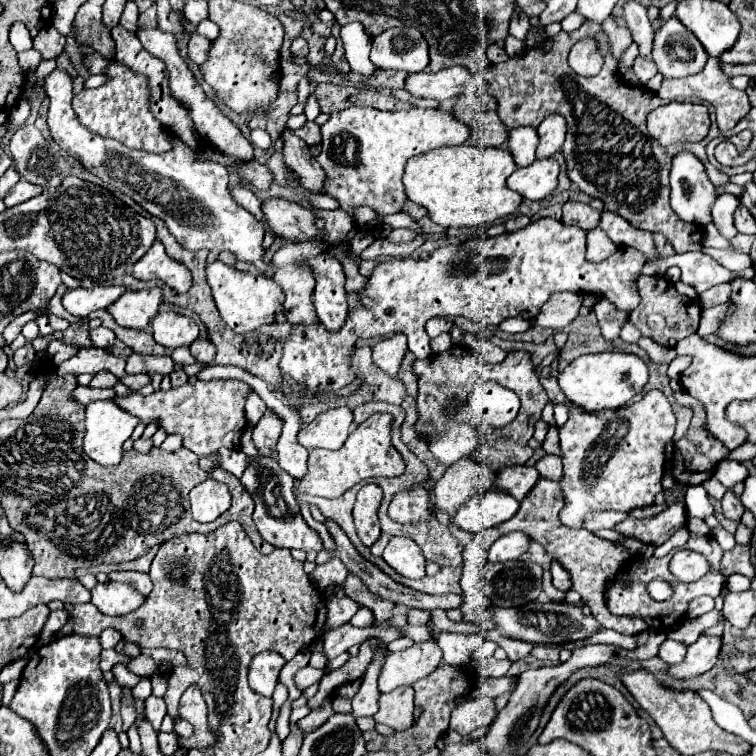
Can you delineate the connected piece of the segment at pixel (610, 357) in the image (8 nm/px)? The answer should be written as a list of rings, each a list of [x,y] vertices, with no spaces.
[[[596,352],[578,356],[570,362],[558,376],[560,390],[566,398],[574,404],[584,408],[586,412],[600,412],[600,410],[618,410],[626,406],[648,382],[648,366],[636,354],[626,352]]]

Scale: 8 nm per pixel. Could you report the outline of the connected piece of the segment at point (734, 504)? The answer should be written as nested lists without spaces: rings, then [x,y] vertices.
[[[728,490],[726,492],[726,496],[724,496],[724,500],[722,500],[722,512],[724,512],[724,516],[728,518],[728,520],[740,520],[742,518],[742,512],[744,512],[744,506],[742,506],[742,502],[732,494],[732,490]]]

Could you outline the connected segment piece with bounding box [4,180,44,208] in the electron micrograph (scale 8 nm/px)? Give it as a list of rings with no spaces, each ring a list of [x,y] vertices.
[[[20,180],[20,182],[14,184],[14,186],[10,188],[10,192],[4,196],[4,204],[6,204],[6,208],[12,208],[12,206],[16,206],[16,204],[22,204],[22,202],[26,202],[26,200],[42,194],[42,190],[44,190],[44,188],[34,186],[34,184],[30,184],[30,182],[26,182],[26,180]]]

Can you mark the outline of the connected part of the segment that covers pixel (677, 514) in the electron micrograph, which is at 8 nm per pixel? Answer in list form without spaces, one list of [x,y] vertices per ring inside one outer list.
[[[678,502],[678,504],[672,504],[668,510],[664,510],[662,514],[658,514],[650,520],[626,518],[620,524],[616,524],[614,530],[624,534],[624,536],[636,538],[644,544],[660,546],[682,526],[686,526],[686,512],[684,512],[684,504]]]

